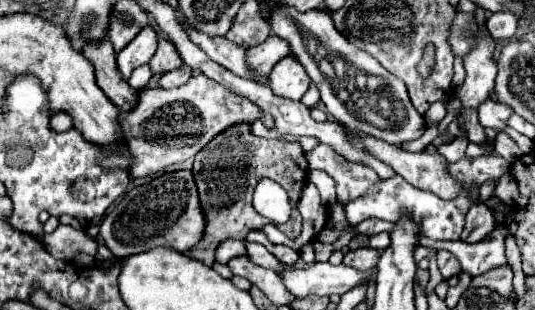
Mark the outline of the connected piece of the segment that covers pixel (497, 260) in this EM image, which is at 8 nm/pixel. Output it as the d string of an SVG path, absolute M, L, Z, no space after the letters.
M496 226L494 232L490 234L488 240L478 242L478 244L466 244L466 242L456 241L435 241L424 236L420 237L420 245L433 248L435 250L450 250L458 262L462 264L462 270L470 272L472 276L484 274L492 268L498 266L508 266L506 260L506 246L504 240L508 236L506 226Z

